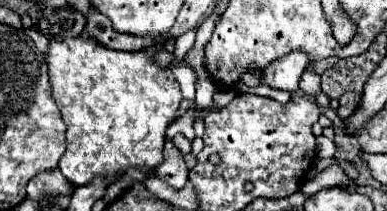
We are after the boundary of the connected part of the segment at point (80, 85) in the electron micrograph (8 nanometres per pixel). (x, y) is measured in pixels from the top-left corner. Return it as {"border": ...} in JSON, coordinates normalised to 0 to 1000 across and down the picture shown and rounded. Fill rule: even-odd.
{"border":[[[214,175],[178,194],[132,194],[132,232],[116,261],[116,289],[127,308],[137,469],[147,479],[163,573],[173,592],[173,706],[152,763],[152,801],[178,848],[178,867],[209,886],[245,839],[297,848],[339,791],[359,801],[375,829],[411,791],[411,763],[421,763],[416,716],[426,678],[426,621],[437,583],[457,564],[457,517],[468,488],[463,393],[437,327],[411,318],[364,242],[287,242],[251,194]]]}

